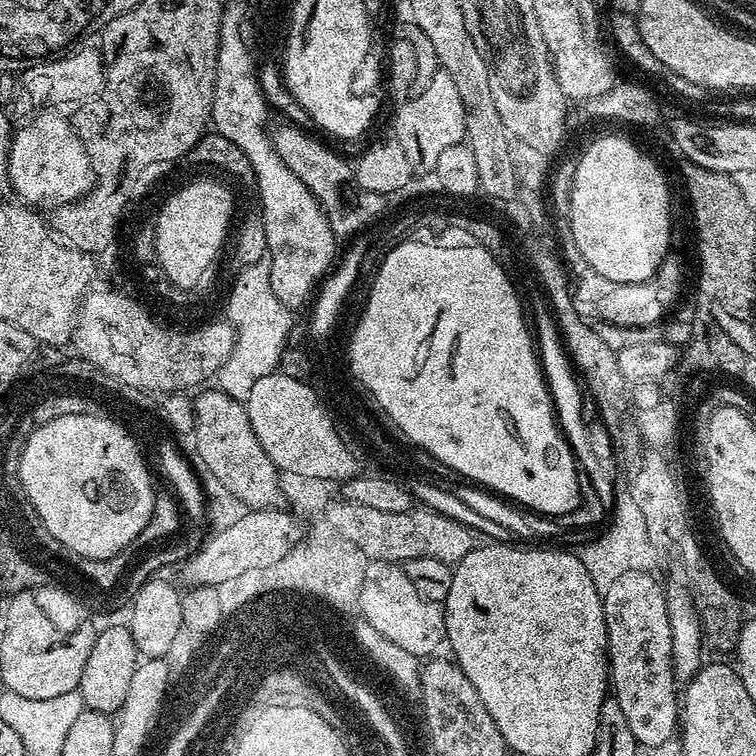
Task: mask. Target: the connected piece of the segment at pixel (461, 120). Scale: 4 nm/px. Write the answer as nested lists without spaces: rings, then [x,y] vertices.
[[[443,70],[430,78],[426,90],[415,96],[413,100],[401,103],[396,109],[396,132],[394,139],[406,154],[406,162],[410,162],[413,173],[431,173],[436,167],[438,158],[449,146],[461,143],[465,139],[466,111],[463,110],[462,99],[450,74]]]

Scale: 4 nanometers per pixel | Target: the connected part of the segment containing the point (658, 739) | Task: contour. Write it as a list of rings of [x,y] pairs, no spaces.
[[[627,570],[603,592],[604,617],[608,635],[608,666],[610,688],[618,706],[626,714],[626,723],[634,733],[637,745],[656,749],[678,732],[678,683],[672,673],[671,634],[667,617],[666,588],[651,572]]]

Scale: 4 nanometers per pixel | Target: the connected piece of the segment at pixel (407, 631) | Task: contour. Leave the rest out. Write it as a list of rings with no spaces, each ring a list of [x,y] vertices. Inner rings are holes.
[[[375,560],[372,572],[370,568],[366,570],[362,588],[362,606],[374,629],[385,638],[391,639],[399,649],[410,654],[413,659],[422,660],[431,657],[438,643],[447,639],[443,607],[422,598],[403,567],[395,561]]]

